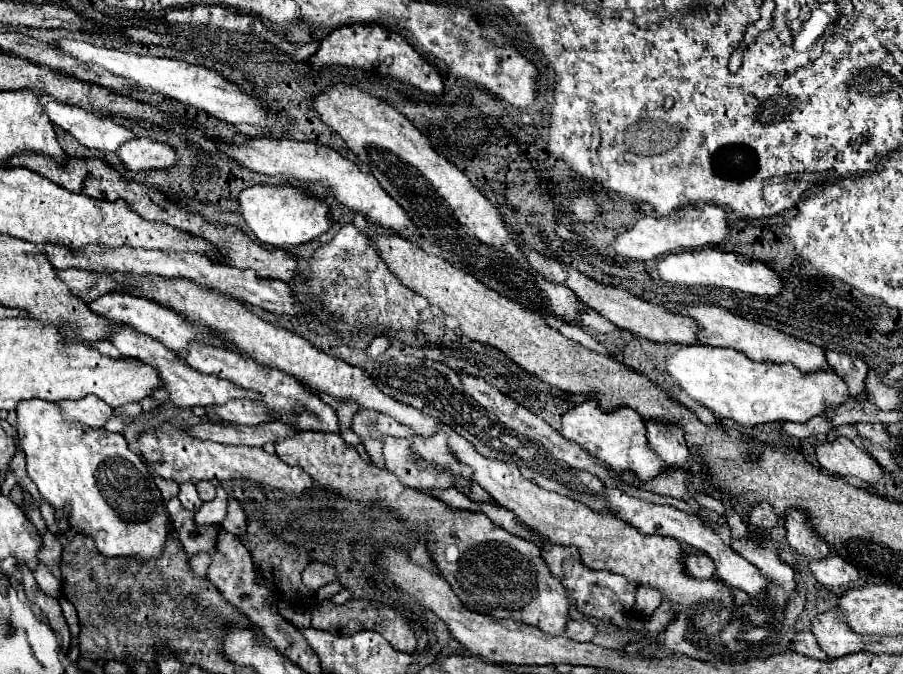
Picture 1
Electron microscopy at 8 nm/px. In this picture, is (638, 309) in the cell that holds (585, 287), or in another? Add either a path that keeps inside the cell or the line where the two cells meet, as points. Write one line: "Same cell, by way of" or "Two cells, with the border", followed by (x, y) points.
Same cell, by way of (613, 295)

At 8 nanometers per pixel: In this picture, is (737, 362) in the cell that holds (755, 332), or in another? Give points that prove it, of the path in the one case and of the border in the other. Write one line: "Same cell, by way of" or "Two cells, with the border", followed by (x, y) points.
Two cells, with the border (698, 342), (715, 347), (733, 348), (742, 351), (747, 357), (755, 361), (763, 360), (780, 364), (790, 363), (802, 372), (815, 372), (826, 369)

